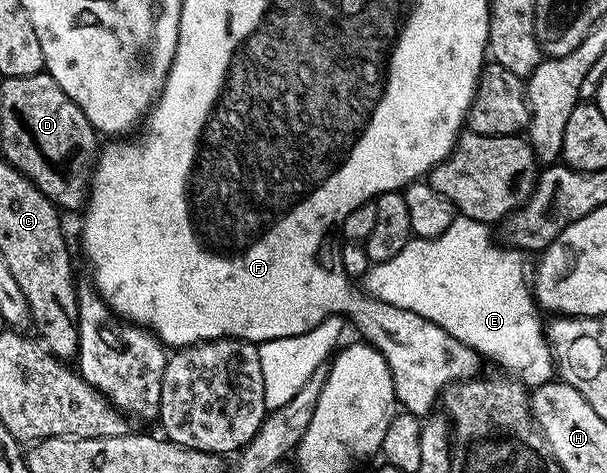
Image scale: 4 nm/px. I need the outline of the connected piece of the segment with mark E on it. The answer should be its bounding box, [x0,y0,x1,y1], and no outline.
[362,215,536,352]

